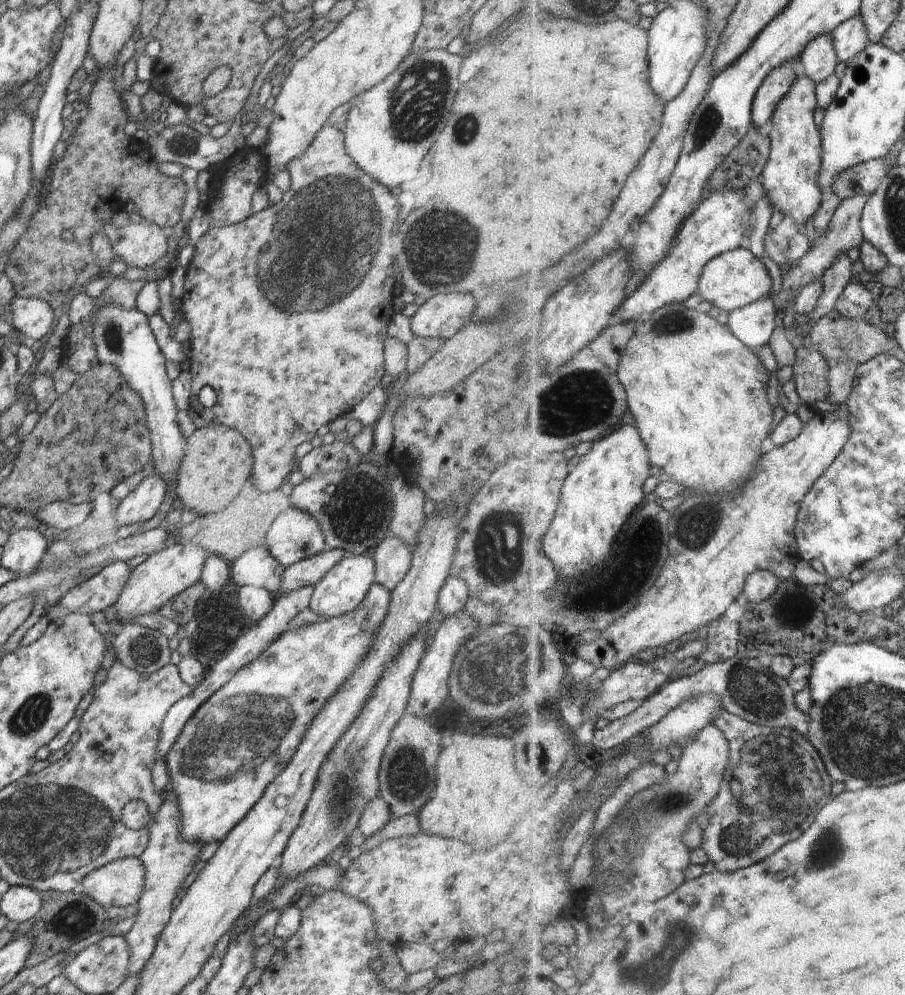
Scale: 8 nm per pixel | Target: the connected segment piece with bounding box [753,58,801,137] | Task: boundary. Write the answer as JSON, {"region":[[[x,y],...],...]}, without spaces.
{"region":[[[796,58],[794,63],[792,60],[782,64],[780,68],[776,68],[766,82],[762,84],[762,88],[758,91],[756,102],[754,103],[753,119],[756,128],[760,128],[760,132],[764,136],[770,137],[774,130],[774,116],[780,107],[782,100],[788,96],[788,92],[792,90],[792,86],[796,84],[799,74],[793,66],[801,58]]]}

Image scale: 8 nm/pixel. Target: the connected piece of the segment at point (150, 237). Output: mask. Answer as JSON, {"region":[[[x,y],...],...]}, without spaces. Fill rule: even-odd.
{"region":[[[152,221],[139,224],[129,222],[116,228],[112,223],[104,226],[104,232],[120,262],[134,268],[146,268],[160,261],[167,253],[168,231]]]}

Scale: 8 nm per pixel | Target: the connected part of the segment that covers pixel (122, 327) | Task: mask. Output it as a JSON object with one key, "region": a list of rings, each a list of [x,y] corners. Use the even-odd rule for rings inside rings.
{"region":[[[104,304],[96,312],[92,338],[99,362],[114,366],[144,402],[146,426],[151,440],[151,461],[154,472],[164,478],[168,494],[168,486],[176,486],[178,482],[176,478],[180,462],[184,458],[186,438],[182,436],[176,422],[177,408],[173,401],[172,381],[166,375],[167,359],[150,330],[148,317],[138,309],[122,310],[116,304]]]}

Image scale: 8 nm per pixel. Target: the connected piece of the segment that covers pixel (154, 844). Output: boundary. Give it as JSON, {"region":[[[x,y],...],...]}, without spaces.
{"region":[[[169,787],[162,793],[162,804],[152,818],[147,808],[147,804],[142,801],[128,802],[122,809],[122,822],[129,829],[140,830],[148,826],[148,844],[144,852],[139,856],[146,874],[146,884],[144,892],[136,906],[138,908],[137,918],[130,931],[123,937],[128,942],[130,948],[130,975],[136,975],[144,968],[148,958],[152,956],[156,948],[159,936],[168,924],[172,914],[172,902],[176,898],[177,890],[181,888],[186,876],[194,870],[196,862],[200,861],[200,852],[206,846],[204,842],[188,842],[182,838],[180,828],[180,810],[178,810],[178,800],[170,791]]]}

